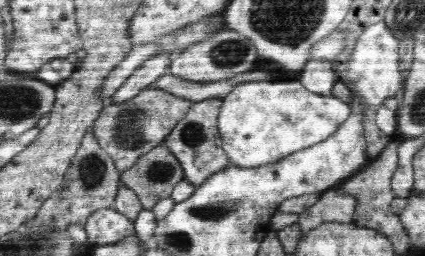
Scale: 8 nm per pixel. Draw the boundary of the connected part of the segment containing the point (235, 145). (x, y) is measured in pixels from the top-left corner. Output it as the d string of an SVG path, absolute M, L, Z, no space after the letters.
M247 82L225 96L218 116L218 131L230 165L241 168L263 167L313 146L347 120L352 106L332 95L305 90L299 82Z

